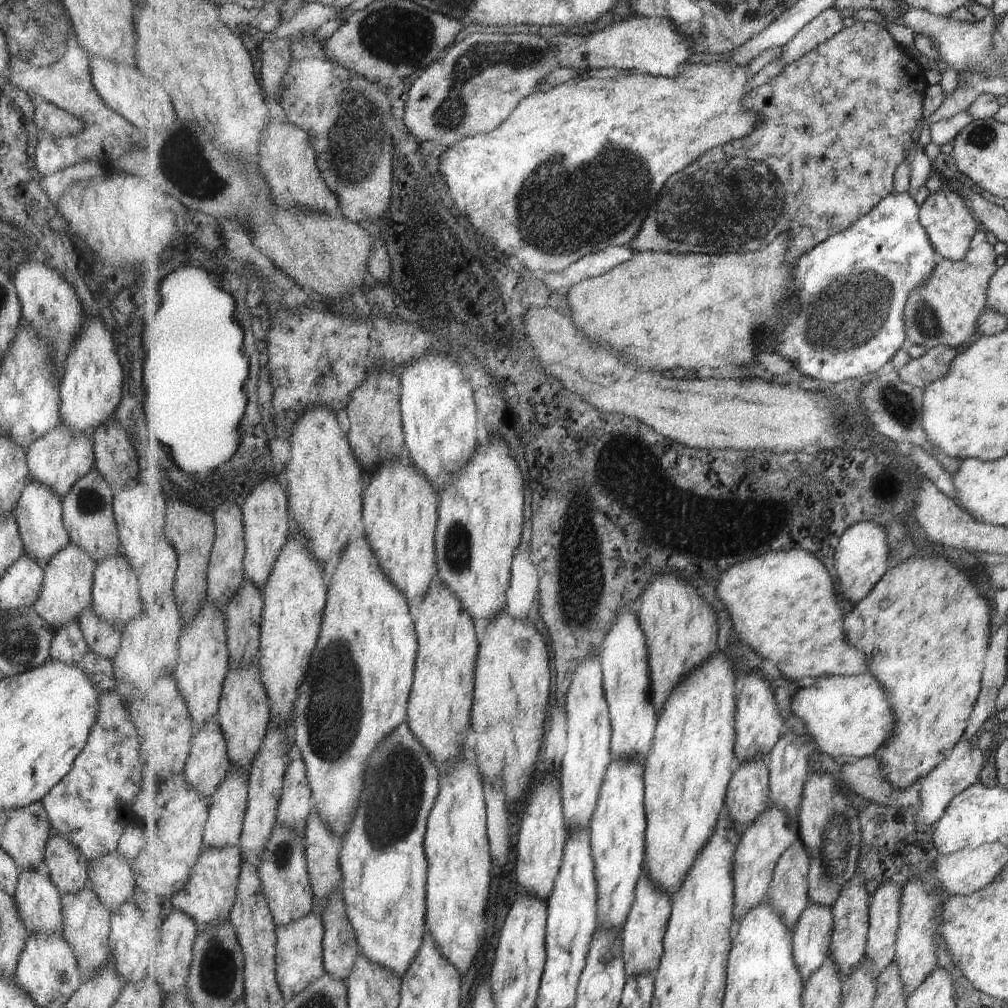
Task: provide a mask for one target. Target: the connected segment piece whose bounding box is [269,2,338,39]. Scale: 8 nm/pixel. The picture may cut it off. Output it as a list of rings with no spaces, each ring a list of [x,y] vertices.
[[[307,2],[301,10],[297,10],[297,14],[291,20],[281,22],[269,34],[282,39],[283,37],[289,37],[293,33],[306,30],[314,31],[323,23],[333,19],[337,10],[337,8],[323,5],[321,2]]]

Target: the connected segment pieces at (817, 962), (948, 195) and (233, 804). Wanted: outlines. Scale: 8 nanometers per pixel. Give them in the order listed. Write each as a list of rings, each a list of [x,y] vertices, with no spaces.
[[[811,903],[793,928],[794,959],[805,985],[829,958],[835,922],[832,910]]]
[[[942,183],[936,191],[928,194],[920,207],[921,224],[926,228],[937,254],[948,261],[960,261],[968,252],[968,244],[977,230],[977,222],[973,220],[959,194],[949,190],[947,183]]]
[[[236,769],[209,799],[209,818],[204,834],[205,849],[227,849],[240,844],[248,807],[249,774]]]

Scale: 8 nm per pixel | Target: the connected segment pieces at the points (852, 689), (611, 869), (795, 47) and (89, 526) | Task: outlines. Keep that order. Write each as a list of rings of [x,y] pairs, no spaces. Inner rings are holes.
[[[871,673],[853,676],[835,675],[832,677],[821,677],[816,683],[799,689],[791,701],[791,710],[806,726],[807,736],[811,736],[815,746],[831,758],[849,757],[852,760],[870,757],[884,747],[891,738],[895,728],[892,704],[888,701],[886,689],[873,678]]]
[[[612,759],[605,775],[604,786],[600,792],[596,813],[591,826],[591,846],[596,879],[598,884],[598,926],[622,931],[632,906],[636,902],[636,886],[645,872],[647,816],[645,802],[645,767],[640,761]]]
[[[835,8],[823,11],[815,20],[807,24],[791,42],[786,44],[780,58],[773,62],[780,60],[784,65],[788,65],[808,55],[820,44],[831,40],[844,29],[843,19],[839,13],[840,11]]]
[[[92,466],[87,474],[73,483],[61,500],[61,518],[68,540],[91,557],[94,564],[95,561],[119,555],[122,551],[112,513],[113,490],[114,488]]]

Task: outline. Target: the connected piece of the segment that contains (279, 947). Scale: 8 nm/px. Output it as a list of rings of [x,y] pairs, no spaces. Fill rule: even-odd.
[[[315,912],[290,925],[276,927],[276,973],[287,1002],[327,974],[324,967],[325,933],[324,920]]]

